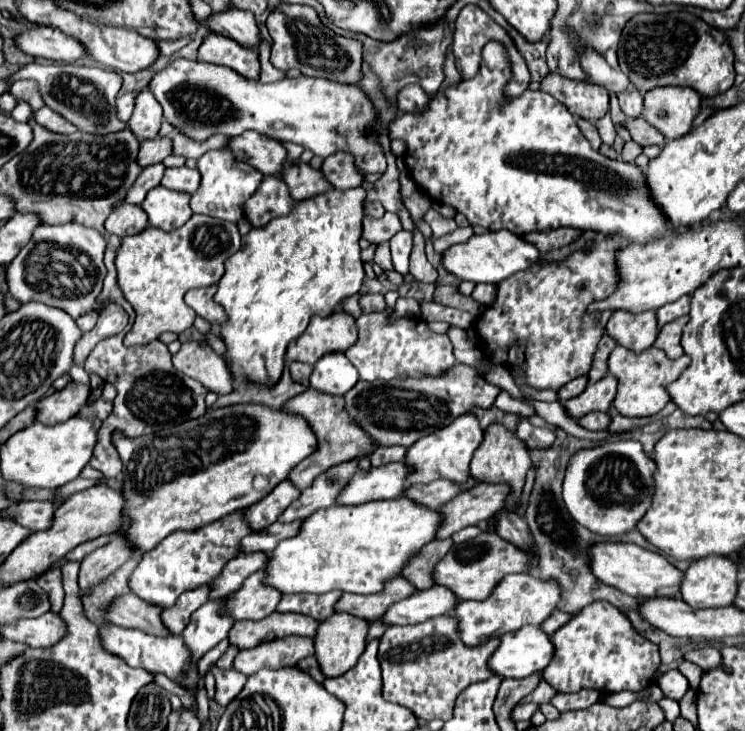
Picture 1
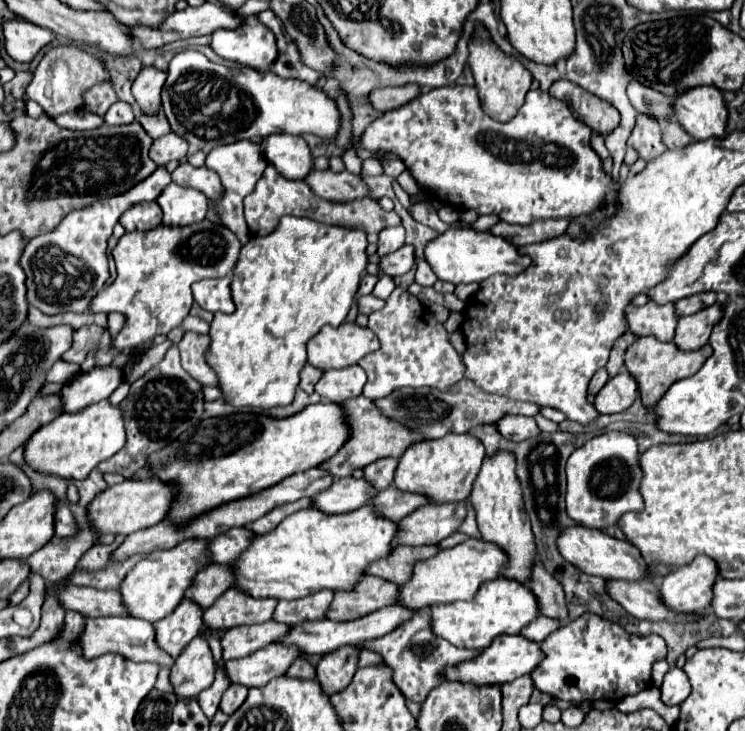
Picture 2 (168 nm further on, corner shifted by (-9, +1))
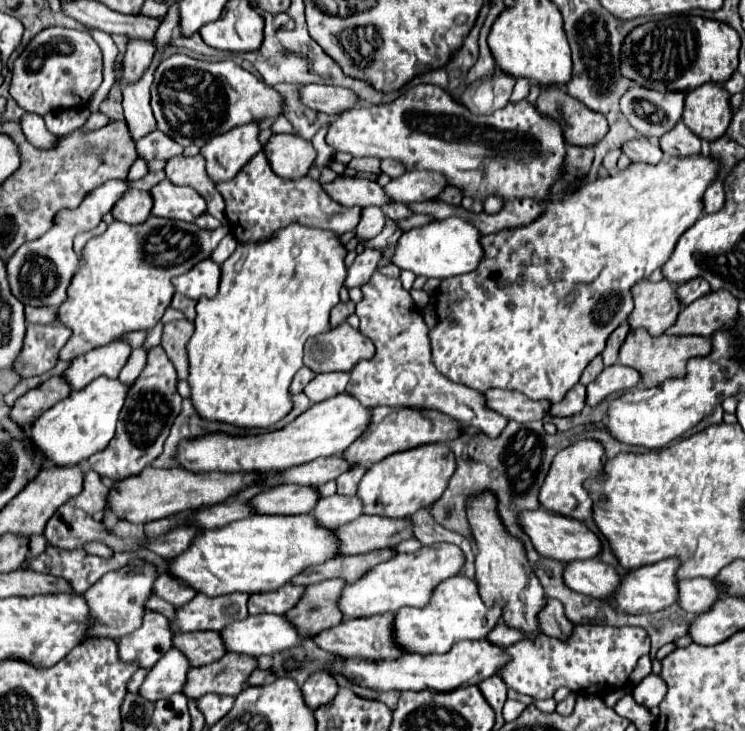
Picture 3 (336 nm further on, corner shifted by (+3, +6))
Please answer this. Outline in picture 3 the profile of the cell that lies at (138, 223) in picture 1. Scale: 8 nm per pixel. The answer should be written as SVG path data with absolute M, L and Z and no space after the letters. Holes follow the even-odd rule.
M128 189L114 205L112 215L118 221L136 225L144 223L150 217L152 211L152 195L148 191L138 191L138 189Z

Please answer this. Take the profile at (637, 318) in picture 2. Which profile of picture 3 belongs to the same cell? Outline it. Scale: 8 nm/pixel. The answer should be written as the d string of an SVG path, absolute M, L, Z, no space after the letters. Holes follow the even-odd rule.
M662 279L658 283L640 281L632 287L634 309L628 317L632 329L644 327L650 335L662 335L680 313L680 301L676 299L676 285Z

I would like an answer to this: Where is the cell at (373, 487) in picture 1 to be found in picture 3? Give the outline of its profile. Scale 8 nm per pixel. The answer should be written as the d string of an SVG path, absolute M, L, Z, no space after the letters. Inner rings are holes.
M282 483L254 495L248 505L256 515L298 515L310 513L318 499L314 487Z

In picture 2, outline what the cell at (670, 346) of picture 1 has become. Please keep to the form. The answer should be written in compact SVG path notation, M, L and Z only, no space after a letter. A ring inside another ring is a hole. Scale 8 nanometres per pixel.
M714 304L710 308L704 308L700 312L692 314L692 316L678 318L676 336L672 342L686 352L700 350L708 342L712 326L720 320L720 316L722 316L722 308L720 308L720 304Z

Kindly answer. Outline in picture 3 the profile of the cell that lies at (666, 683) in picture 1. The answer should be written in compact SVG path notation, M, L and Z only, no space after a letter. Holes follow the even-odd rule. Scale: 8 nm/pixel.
M648 675L636 687L632 687L634 701L638 705L644 705L646 709L658 707L664 695L666 695L666 683L658 675Z

